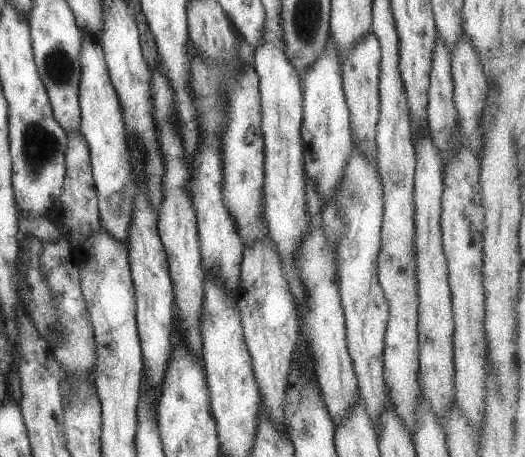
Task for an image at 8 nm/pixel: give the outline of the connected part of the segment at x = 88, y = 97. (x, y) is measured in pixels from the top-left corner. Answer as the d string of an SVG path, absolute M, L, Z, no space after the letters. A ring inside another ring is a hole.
M81 32L81 50L78 56L80 80L78 80L78 106L80 108L80 133L89 149L90 169L96 192L101 228L118 242L126 240L126 228L130 223L130 208L134 196L134 180L130 172L130 152L124 140L124 124L118 94L110 83L106 71L104 52L99 40L92 40Z

